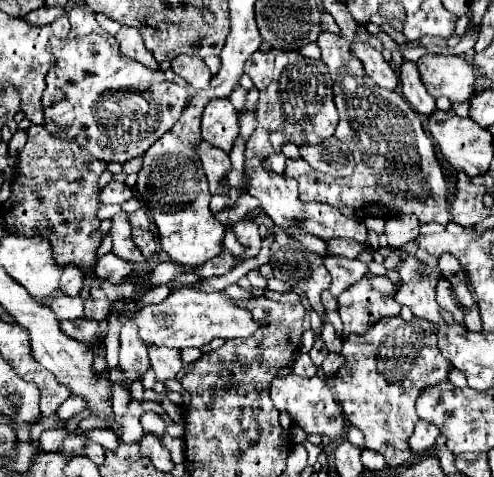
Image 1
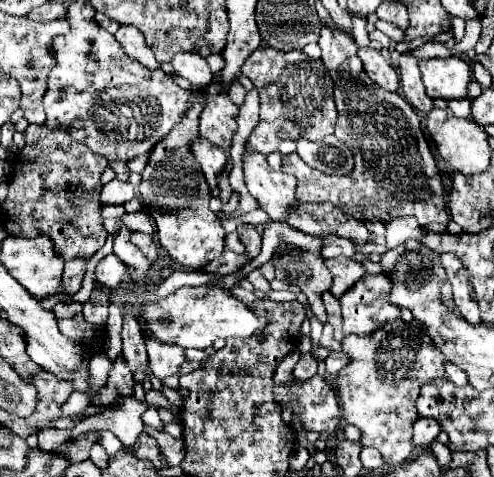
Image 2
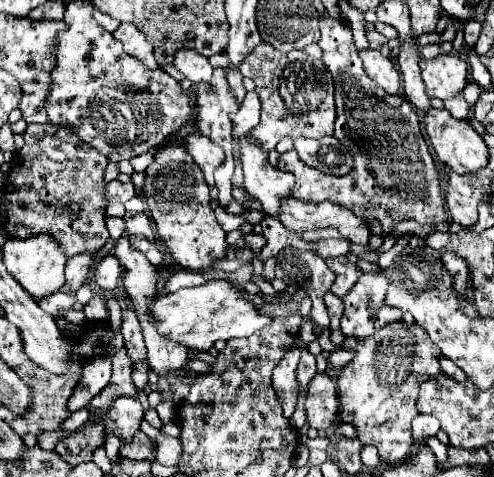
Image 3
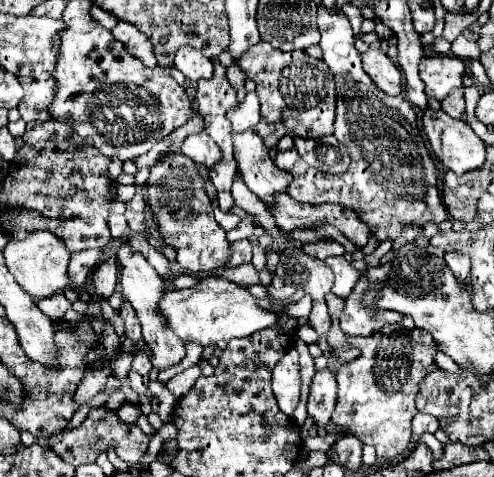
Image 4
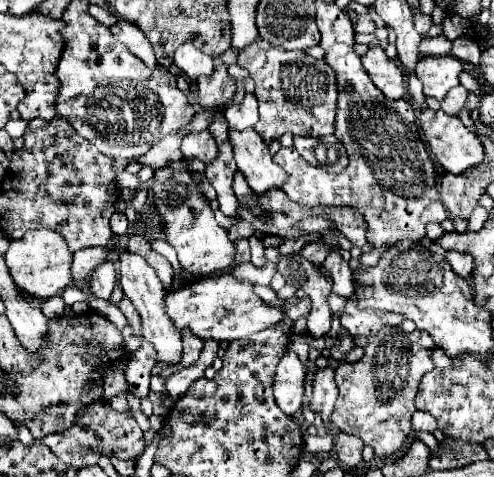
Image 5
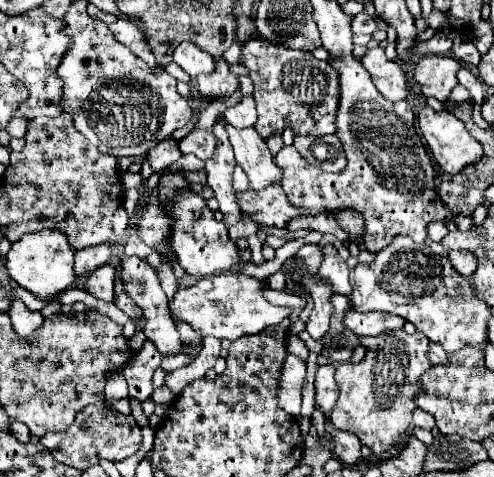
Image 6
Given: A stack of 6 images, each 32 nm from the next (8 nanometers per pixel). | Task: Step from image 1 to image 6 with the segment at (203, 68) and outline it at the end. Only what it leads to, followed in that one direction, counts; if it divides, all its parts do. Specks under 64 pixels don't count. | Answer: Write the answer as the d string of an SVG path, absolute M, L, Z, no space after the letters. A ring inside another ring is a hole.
M182 42L174 50L172 56L174 56L174 62L184 72L188 72L192 78L196 78L198 74L212 74L214 72L214 64L216 64L214 58L192 42Z

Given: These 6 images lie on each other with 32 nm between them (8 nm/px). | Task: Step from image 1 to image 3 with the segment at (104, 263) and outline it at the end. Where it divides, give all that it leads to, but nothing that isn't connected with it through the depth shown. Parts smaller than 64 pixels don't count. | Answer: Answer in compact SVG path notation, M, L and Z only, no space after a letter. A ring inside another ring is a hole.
M106 256L104 260L100 260L94 268L94 284L100 290L114 290L118 286L118 280L122 276L122 264L114 258L114 256Z

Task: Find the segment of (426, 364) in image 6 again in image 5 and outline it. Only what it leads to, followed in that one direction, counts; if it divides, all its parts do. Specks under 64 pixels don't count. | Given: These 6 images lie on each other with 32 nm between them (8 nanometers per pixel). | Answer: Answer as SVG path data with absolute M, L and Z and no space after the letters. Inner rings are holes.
M384 328L370 342L370 346L364 348L364 356L360 362L356 362L356 364L344 362L336 368L336 382L340 388L340 396L336 400L336 408L330 416L330 422L338 430L354 434L364 444L372 446L376 458L380 458L380 460L390 460L390 458L402 454L402 450L408 446L408 434L412 428L410 420L412 420L412 414L416 412L414 398L418 392L418 384L420 384L422 376L434 368L434 364L430 360L432 348L434 348L434 342L426 332L416 330L414 334L406 334L400 328Z

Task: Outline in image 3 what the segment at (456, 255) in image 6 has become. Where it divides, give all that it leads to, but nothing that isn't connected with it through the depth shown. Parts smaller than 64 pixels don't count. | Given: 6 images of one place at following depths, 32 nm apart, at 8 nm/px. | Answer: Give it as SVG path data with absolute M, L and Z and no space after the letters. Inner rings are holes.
M446 252L442 256L442 262L444 262L444 268L452 274L454 284L458 286L458 290L466 290L468 288L468 272L470 272L466 258L460 258L452 252Z

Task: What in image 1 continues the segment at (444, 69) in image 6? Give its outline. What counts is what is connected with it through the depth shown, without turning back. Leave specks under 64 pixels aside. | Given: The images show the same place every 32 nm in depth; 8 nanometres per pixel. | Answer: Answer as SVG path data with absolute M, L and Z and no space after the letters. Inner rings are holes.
M424 56L418 60L418 70L430 96L446 96L452 102L472 98L476 72L462 56Z

